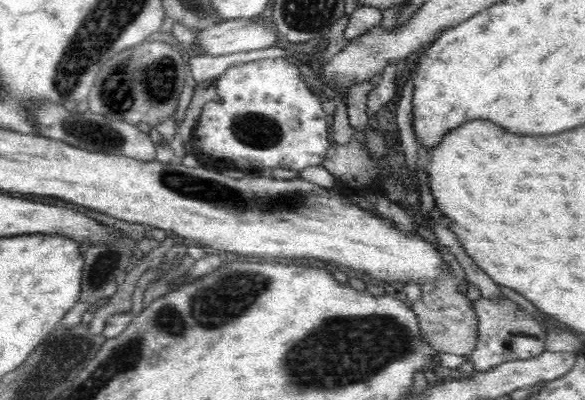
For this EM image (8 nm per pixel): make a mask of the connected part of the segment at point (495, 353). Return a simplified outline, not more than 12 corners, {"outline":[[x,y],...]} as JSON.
{"outline":[[504,296],[471,305],[476,372],[545,352],[548,330]]}

